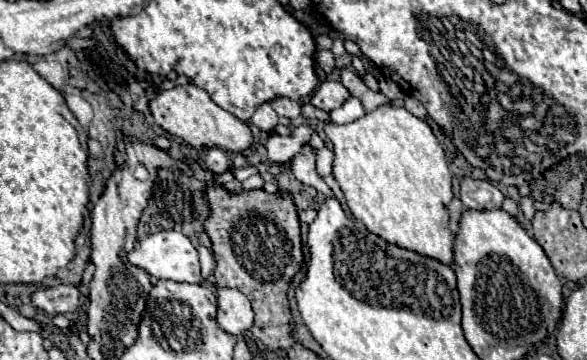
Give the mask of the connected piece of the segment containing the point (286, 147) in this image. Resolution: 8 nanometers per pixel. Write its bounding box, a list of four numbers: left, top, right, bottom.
[266,125,312,163]

